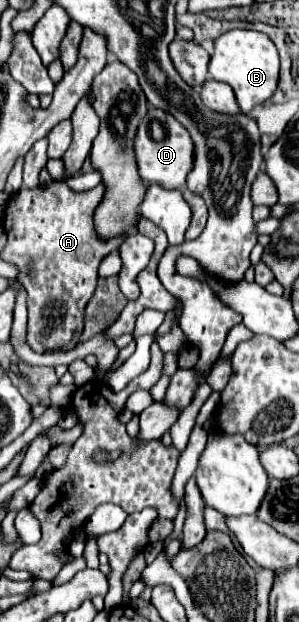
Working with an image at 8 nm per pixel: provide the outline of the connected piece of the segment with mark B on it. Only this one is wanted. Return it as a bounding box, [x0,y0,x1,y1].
[209,29,279,115]

